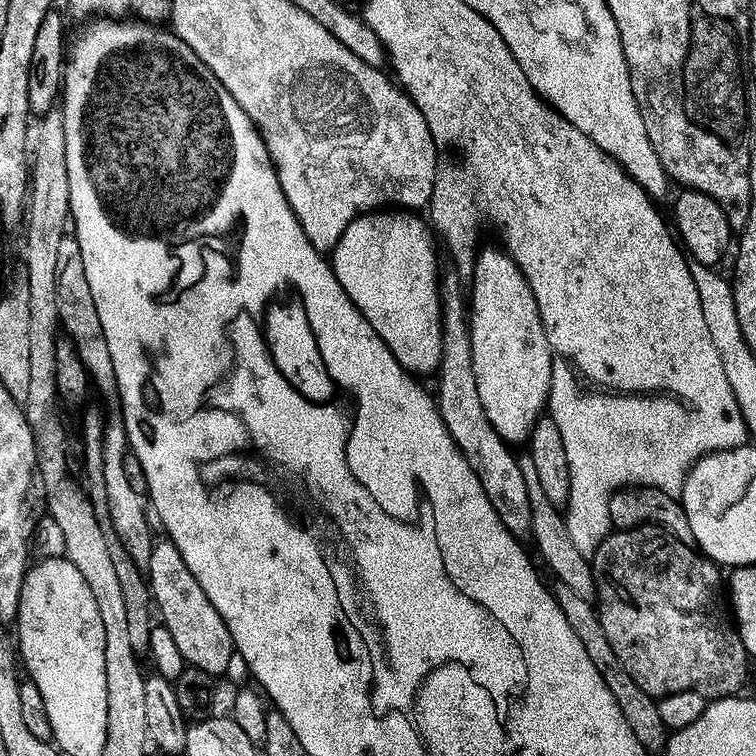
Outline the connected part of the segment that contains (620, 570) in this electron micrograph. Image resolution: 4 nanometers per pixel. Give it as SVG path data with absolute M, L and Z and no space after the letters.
M655 523L642 524L628 531L613 530L609 532L608 537L598 546L596 553L590 557L590 563L596 579L594 600L598 605L602 629L605 630L610 647L614 650L614 654L618 656L622 666L646 694L659 698L679 692L693 692L694 694L702 694L705 700L711 702L713 700L723 700L725 696L735 696L743 689L740 687L743 686L744 679L748 676L750 657L746 646L743 645L740 631L734 623L733 613L726 603L726 584L723 579L720 581L721 565L709 560L707 556L697 551L692 544L683 544L678 537Z

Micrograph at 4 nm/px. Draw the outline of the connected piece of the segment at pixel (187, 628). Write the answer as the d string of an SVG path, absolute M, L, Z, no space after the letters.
M161 538L153 543L146 577L155 611L159 619L160 616L164 619L161 620L162 627L170 630L185 665L205 671L215 678L223 677L228 671L234 651L230 630L226 622L222 622L222 614L214 610L214 602L206 598L206 590L198 586L198 578L190 574L190 566L182 562L182 554L178 554L178 546L174 546L172 540Z

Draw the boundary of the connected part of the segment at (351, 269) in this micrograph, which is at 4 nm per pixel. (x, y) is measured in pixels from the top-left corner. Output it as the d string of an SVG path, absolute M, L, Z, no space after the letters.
M373 210L357 216L350 226L346 226L339 242L333 245L330 263L348 297L358 306L370 326L374 327L382 342L386 342L397 362L413 374L435 373L440 367L443 346L440 305L442 267L436 261L433 229L416 216L419 215L408 210Z

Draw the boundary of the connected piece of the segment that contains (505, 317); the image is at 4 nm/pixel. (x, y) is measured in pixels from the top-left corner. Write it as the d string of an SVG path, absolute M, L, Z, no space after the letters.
M486 258L475 261L468 319L471 366L474 370L474 382L478 386L478 398L482 398L482 410L486 410L486 418L490 418L494 430L498 430L501 438L508 441L509 445L517 446L516 444L523 445L527 441L540 417L545 415L546 405L552 395L554 357L529 283L519 270L511 271L498 270Z

